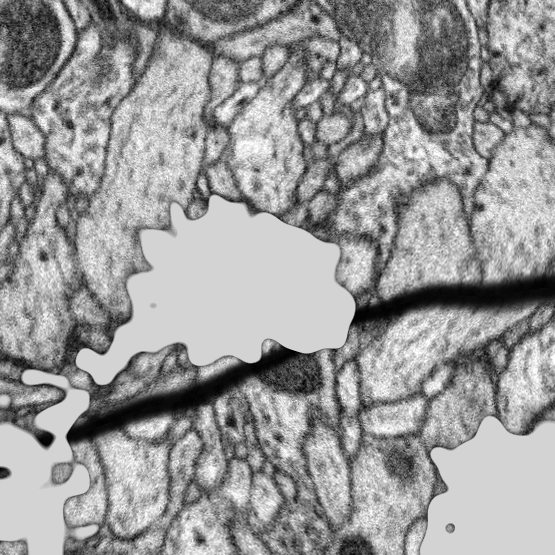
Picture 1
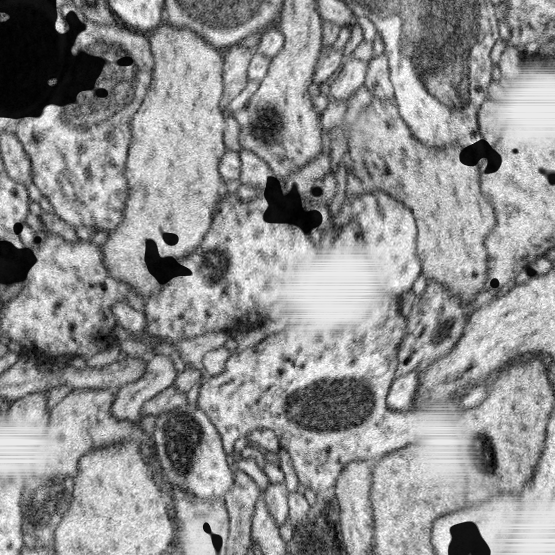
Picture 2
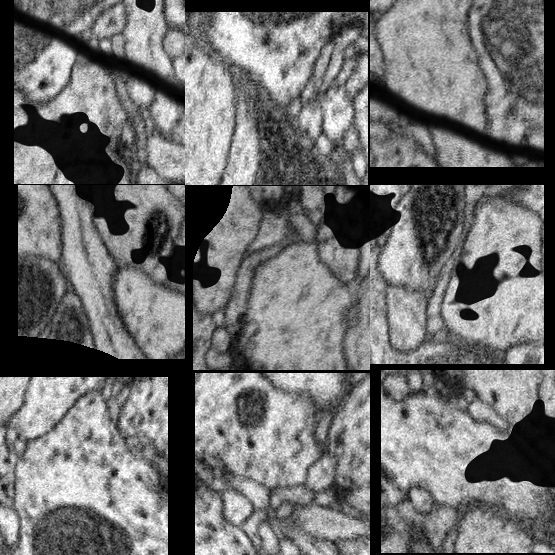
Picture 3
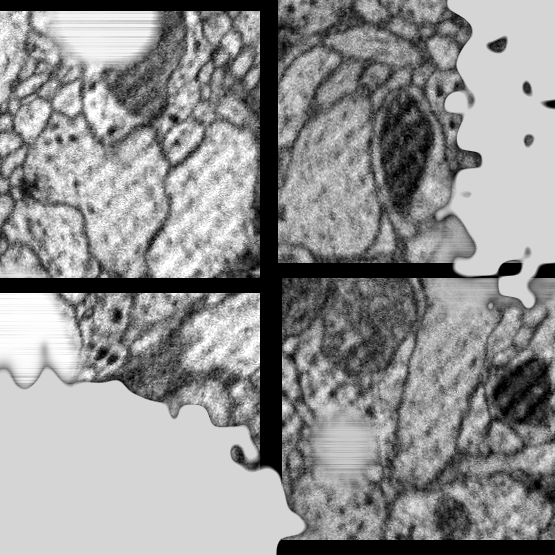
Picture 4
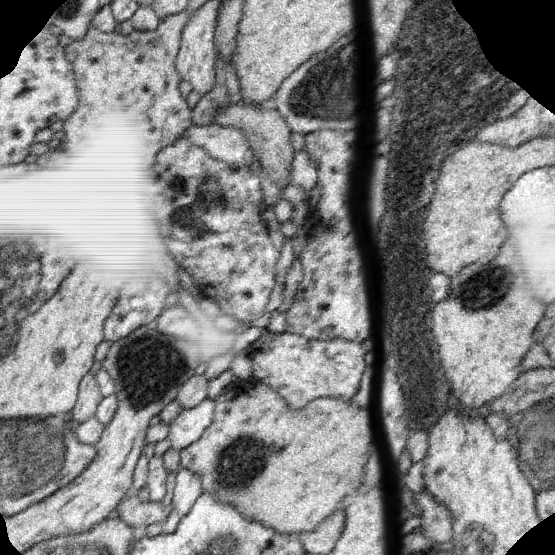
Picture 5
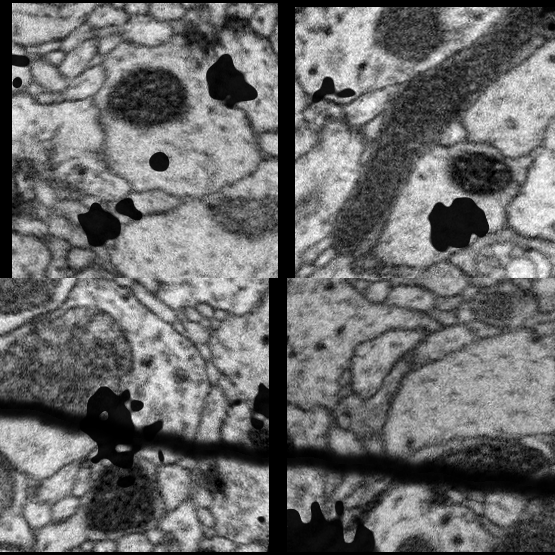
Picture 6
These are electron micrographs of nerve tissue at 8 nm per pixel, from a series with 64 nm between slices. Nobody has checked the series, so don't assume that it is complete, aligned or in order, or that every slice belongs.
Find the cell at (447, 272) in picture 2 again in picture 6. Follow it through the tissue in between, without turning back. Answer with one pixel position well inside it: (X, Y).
(167, 130)

